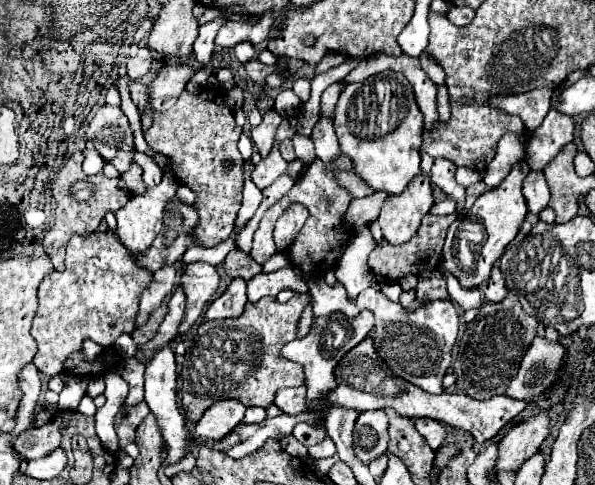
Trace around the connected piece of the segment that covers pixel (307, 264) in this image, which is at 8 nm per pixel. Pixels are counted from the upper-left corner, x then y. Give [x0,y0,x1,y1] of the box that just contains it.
[252,160,356,276]

